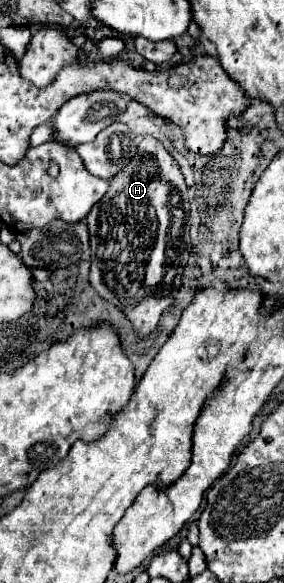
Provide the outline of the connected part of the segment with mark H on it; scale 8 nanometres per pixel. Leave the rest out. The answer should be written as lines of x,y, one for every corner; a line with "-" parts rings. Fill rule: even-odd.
145,137
131,163
123,167
109,181
109,191
101,197
99,203
87,215
87,227
91,235
91,271
89,283
91,287
107,301
119,303
125,317
131,321
135,333
149,335
157,323
161,313
173,303
177,287
177,279
181,281
183,269
191,255
191,239
189,239
189,193
185,179
177,161
165,151
161,141
153,137
-
177,191
177,207
171,205
171,197

